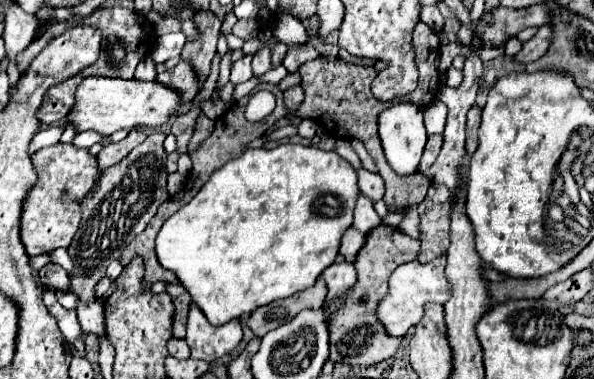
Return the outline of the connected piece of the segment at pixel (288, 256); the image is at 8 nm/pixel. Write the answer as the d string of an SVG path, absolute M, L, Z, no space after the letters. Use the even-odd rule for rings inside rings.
M279 145L275 149L247 149L243 157L217 169L203 189L157 235L157 259L177 273L181 285L213 325L249 315L255 307L285 299L315 285L319 273L339 255L341 237L353 225L353 209L359 199L355 167L337 155L305 145Z

